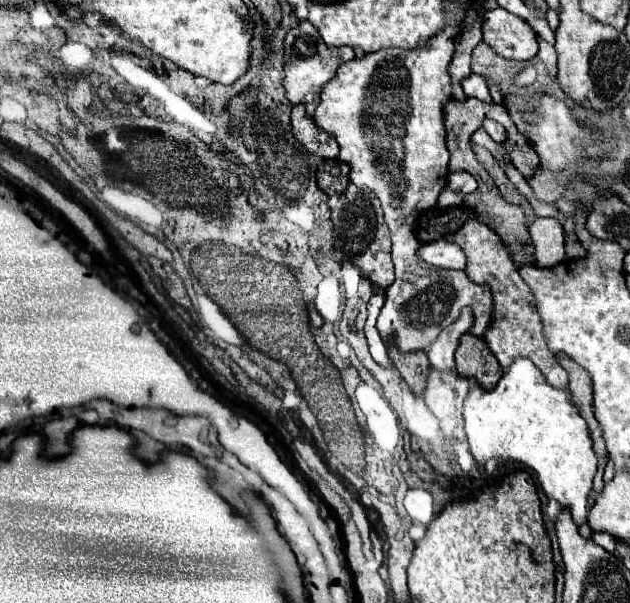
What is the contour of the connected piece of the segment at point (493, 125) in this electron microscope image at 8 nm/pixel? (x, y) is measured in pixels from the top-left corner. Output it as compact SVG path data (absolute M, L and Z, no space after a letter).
M484 120L482 128L484 128L484 130L490 134L490 138L492 138L494 142L498 142L498 144L502 144L502 142L506 140L506 130L504 130L502 124L498 124L498 122L494 122L494 120Z

